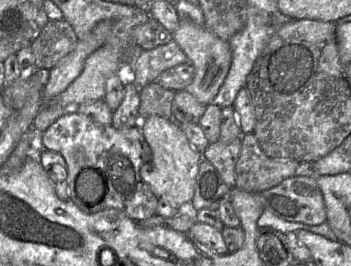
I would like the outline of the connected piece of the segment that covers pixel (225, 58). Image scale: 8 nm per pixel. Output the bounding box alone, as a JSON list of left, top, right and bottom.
[172,18,232,105]

